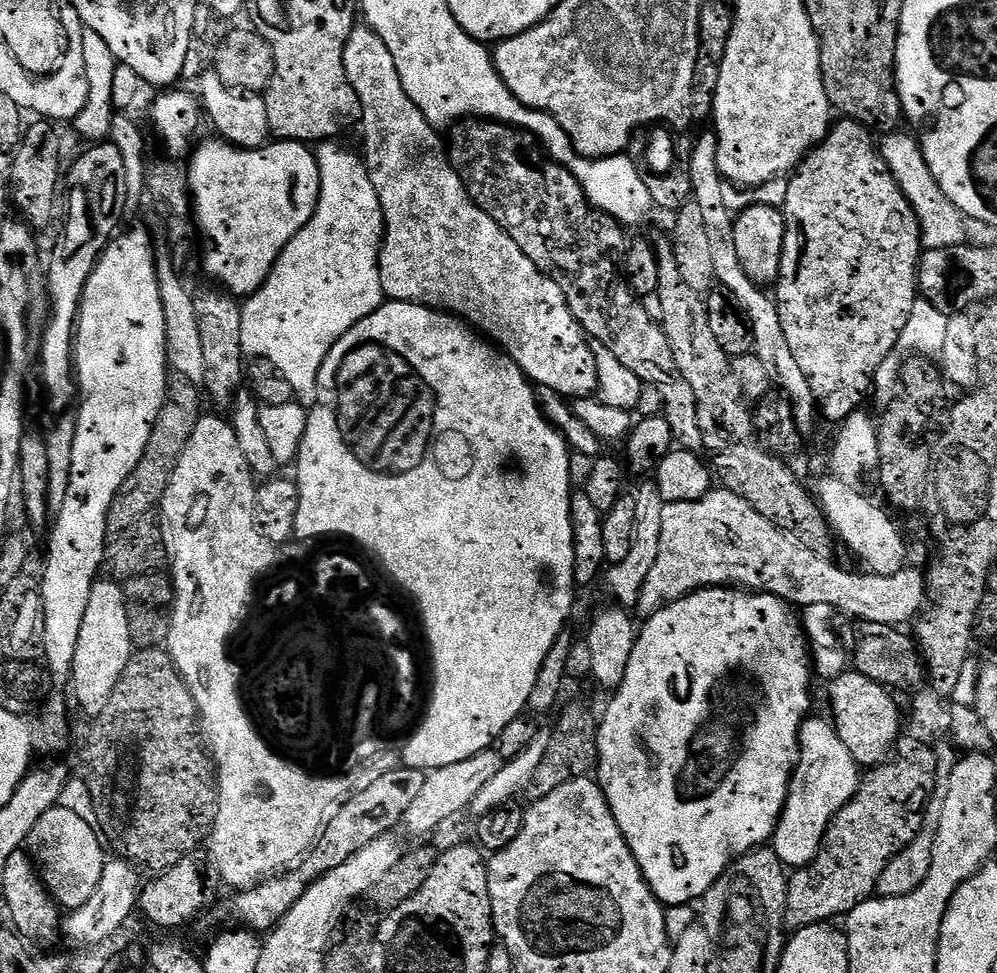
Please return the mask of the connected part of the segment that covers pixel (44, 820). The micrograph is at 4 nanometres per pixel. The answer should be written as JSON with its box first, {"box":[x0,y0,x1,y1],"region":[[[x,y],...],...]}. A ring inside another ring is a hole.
{"box":[26,807,106,910],"region":[[[62,807],[46,810],[38,819],[29,834],[26,852],[57,905],[64,910],[75,910],[86,906],[86,902],[94,898],[94,890],[98,890],[106,863],[106,848],[91,819],[83,820],[74,809]]]}

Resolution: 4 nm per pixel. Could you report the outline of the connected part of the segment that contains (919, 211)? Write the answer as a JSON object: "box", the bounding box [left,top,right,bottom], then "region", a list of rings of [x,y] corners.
{"box":[878,130,969,250],"region":[[[897,130],[881,135],[878,147],[888,167],[888,173],[898,182],[902,194],[906,194],[918,218],[921,245],[927,250],[942,250],[965,243],[969,239],[966,217],[958,210],[958,206],[954,206],[954,202],[950,202],[950,198],[946,198],[934,174],[930,174],[930,166],[926,166],[919,139],[915,135],[907,136],[904,130]]]}

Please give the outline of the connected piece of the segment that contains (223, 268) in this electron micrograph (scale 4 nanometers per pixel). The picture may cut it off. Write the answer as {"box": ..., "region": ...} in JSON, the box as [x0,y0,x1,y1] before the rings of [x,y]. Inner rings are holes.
{"box":[187,138,320,298],"region":[[[223,138],[208,140],[205,144],[197,143],[194,151],[191,153],[192,165],[187,165],[188,173],[188,191],[192,193],[192,207],[196,217],[196,226],[199,235],[202,237],[202,252],[204,248],[204,272],[208,276],[216,276],[215,283],[223,291],[237,297],[247,298],[252,293],[257,292],[266,282],[266,278],[272,273],[273,266],[276,265],[276,259],[282,254],[282,250],[310,222],[310,218],[316,212],[316,207],[320,201],[320,167],[316,161],[315,151],[307,143],[298,140],[276,140],[267,146],[258,148],[237,148],[235,144],[229,144]]]}

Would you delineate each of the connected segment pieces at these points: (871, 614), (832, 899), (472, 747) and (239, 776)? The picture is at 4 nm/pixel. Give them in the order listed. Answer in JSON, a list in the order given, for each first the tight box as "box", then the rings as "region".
[{"box":[634,490,928,626],"region":[[[712,490],[698,501],[665,504],[662,510],[662,546],[658,546],[658,558],[654,562],[654,566],[650,566],[650,574],[646,574],[646,582],[642,586],[638,602],[634,606],[635,611],[641,612],[641,617],[647,618],[653,616],[658,610],[662,610],[666,606],[670,606],[674,602],[686,598],[691,592],[700,592],[704,588],[722,588],[725,586],[735,586],[737,589],[747,590],[751,593],[762,592],[770,596],[776,596],[780,600],[788,601],[793,606],[803,606],[804,608],[818,606],[819,604],[830,606],[837,613],[845,612],[846,615],[853,616],[853,621],[856,622],[878,622],[879,624],[891,624],[893,626],[908,626],[925,611],[926,601],[928,600],[928,585],[925,573],[921,569],[919,572],[918,569],[912,568],[912,566],[905,566],[904,569],[893,576],[873,576],[865,574],[863,571],[860,571],[861,573],[847,572],[846,569],[839,568],[836,564],[831,564],[833,561],[829,557],[814,554],[814,550],[810,550],[807,546],[802,546],[802,542],[798,542],[798,538],[794,538],[794,534],[790,534],[786,530],[774,526],[774,522],[762,518],[762,514],[758,514],[758,510],[754,510],[754,506],[750,506],[742,498],[738,498],[738,494],[727,490],[719,491]]]},{"box":[784,734,937,929],"region":[[[904,734],[897,740],[889,759],[863,773],[854,798],[850,798],[850,802],[846,802],[846,806],[830,822],[818,854],[805,868],[797,868],[788,876],[784,923],[789,929],[832,922],[835,916],[847,917],[854,906],[873,899],[878,878],[882,878],[882,870],[886,870],[893,858],[910,842],[914,842],[922,830],[928,804],[936,795],[937,770],[935,747]]]},{"box":[294,300,578,770],"region":[[[388,300],[381,304],[378,310],[374,310],[374,314],[362,318],[362,322],[358,322],[353,326],[332,347],[330,354],[326,354],[326,358],[322,362],[322,370],[316,379],[316,403],[311,405],[306,434],[300,447],[300,455],[294,461],[294,469],[296,468],[294,479],[296,487],[300,489],[295,535],[300,540],[304,540],[312,539],[312,532],[353,532],[359,540],[370,542],[372,548],[379,550],[380,556],[387,558],[388,568],[396,571],[396,577],[399,577],[400,580],[405,580],[407,588],[418,590],[420,604],[422,605],[420,613],[428,615],[428,629],[434,634],[434,642],[436,644],[436,676],[440,679],[440,692],[434,706],[434,718],[428,723],[425,730],[421,732],[421,737],[417,738],[417,740],[412,740],[411,746],[406,749],[404,754],[406,756],[402,760],[403,767],[431,770],[441,768],[442,766],[454,766],[454,762],[462,762],[474,754],[487,752],[495,745],[496,739],[502,734],[502,730],[506,730],[506,726],[510,726],[510,722],[517,720],[521,713],[527,709],[530,690],[534,690],[534,682],[538,678],[538,670],[542,670],[542,662],[546,662],[546,654],[550,654],[550,646],[554,646],[554,642],[560,637],[560,633],[565,631],[567,624],[564,623],[567,622],[568,615],[572,612],[572,603],[575,602],[576,595],[578,595],[576,579],[574,578],[574,542],[572,541],[572,511],[570,510],[570,502],[572,501],[574,491],[571,459],[573,460],[573,457],[570,455],[567,442],[560,437],[560,433],[548,425],[546,418],[540,415],[540,407],[534,395],[533,385],[528,377],[525,376],[523,370],[495,343],[489,342],[475,328],[449,313],[437,312],[435,308],[427,308],[421,304]]]},{"box":[158,414,345,890],"region":[[[204,414],[194,427],[186,448],[182,450],[158,505],[164,539],[170,549],[172,588],[176,592],[166,651],[176,663],[184,685],[194,698],[196,710],[200,713],[202,732],[216,765],[216,820],[208,833],[206,849],[215,875],[219,879],[221,876],[232,890],[256,888],[265,880],[299,865],[320,839],[330,813],[345,799],[344,785],[341,783],[317,783],[304,779],[304,776],[292,772],[278,760],[273,760],[253,735],[236,703],[235,679],[224,659],[224,640],[236,620],[239,620],[243,603],[251,602],[248,588],[257,588],[257,579],[271,570],[277,552],[256,526],[257,487],[257,477],[238,447],[238,434],[234,434],[231,423],[225,417],[223,420],[220,416]]]}]

